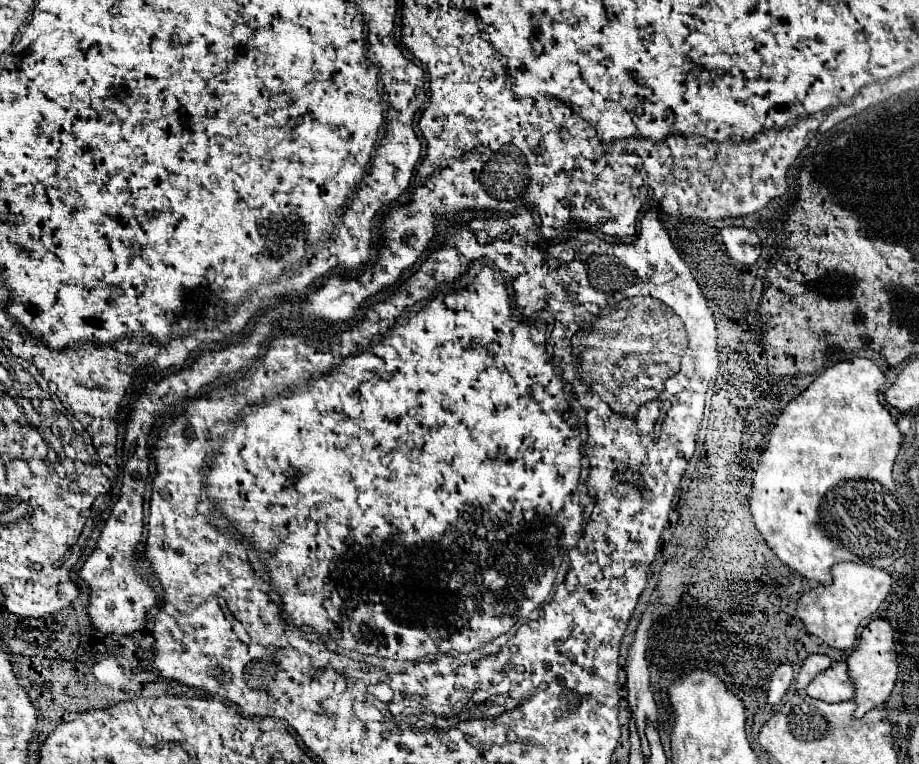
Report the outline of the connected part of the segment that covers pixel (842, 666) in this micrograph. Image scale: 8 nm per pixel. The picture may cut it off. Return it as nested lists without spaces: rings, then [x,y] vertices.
[[[834,662],[830,668],[820,672],[808,686],[806,694],[822,702],[846,702],[852,700],[854,686],[846,672],[846,662]]]

